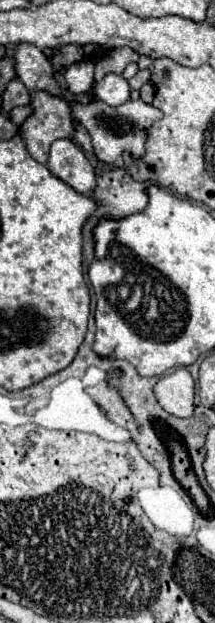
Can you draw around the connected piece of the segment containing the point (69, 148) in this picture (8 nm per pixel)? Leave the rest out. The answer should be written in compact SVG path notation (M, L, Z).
M59 139L51 145L47 167L55 177L63 179L67 185L71 185L79 193L87 195L97 187L95 171L89 159L69 139Z

